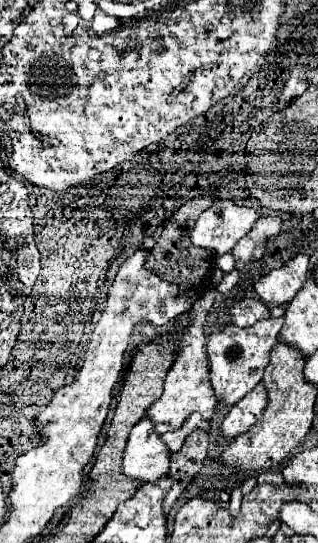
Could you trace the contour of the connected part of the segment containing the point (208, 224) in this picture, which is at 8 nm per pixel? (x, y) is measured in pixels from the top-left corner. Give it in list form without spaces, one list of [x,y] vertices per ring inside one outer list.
[[[216,200],[206,212],[200,214],[192,230],[192,244],[222,256],[230,252],[248,230],[256,224],[260,212],[244,206],[236,206],[232,200]]]

